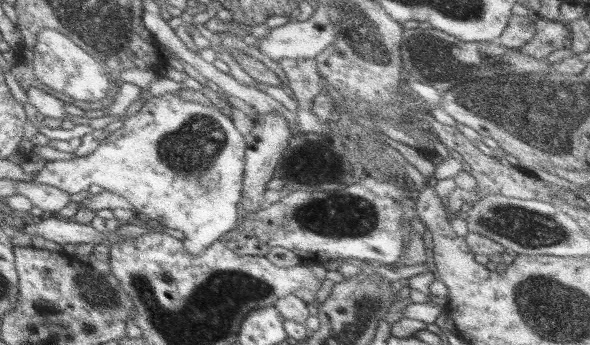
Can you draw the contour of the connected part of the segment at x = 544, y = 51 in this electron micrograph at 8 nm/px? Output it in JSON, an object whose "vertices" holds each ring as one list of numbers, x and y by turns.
{"vertices":[[538,17,534,18,534,24,534,37,520,47,520,51,537,60,550,60,554,51,567,47,567,26]]}

